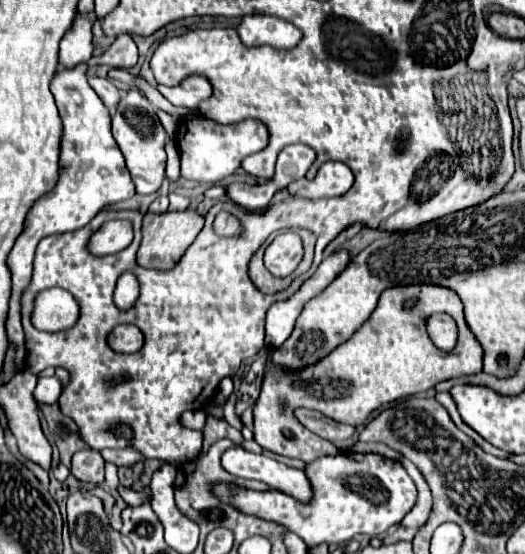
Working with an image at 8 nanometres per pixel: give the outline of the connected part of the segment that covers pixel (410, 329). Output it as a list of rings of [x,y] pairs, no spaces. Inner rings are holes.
[[[434,284],[394,286],[384,292],[372,318],[366,320],[356,330],[356,334],[340,346],[340,350],[334,350],[330,354],[330,358],[324,358],[322,362],[308,366],[300,372],[280,370],[272,362],[268,364],[262,392],[254,406],[254,440],[264,450],[270,450],[274,454],[288,456],[288,458],[298,458],[298,460],[310,464],[310,462],[314,462],[314,458],[340,454],[340,448],[328,440],[322,440],[316,434],[310,434],[310,430],[306,430],[302,424],[298,424],[298,420],[292,414],[294,408],[304,406],[304,408],[320,410],[322,414],[332,416],[336,422],[364,424],[366,420],[372,418],[374,410],[378,410],[382,404],[390,404],[398,398],[426,392],[442,380],[470,376],[470,374],[478,374],[478,372],[482,372],[482,346],[478,340],[474,340],[472,330],[466,326],[466,320],[462,314],[462,300],[458,298],[458,294],[454,294],[454,290],[446,290],[446,286],[434,286]],[[434,312],[448,312],[458,322],[458,346],[452,352],[442,352],[440,348],[436,348],[426,332],[426,320]]]

